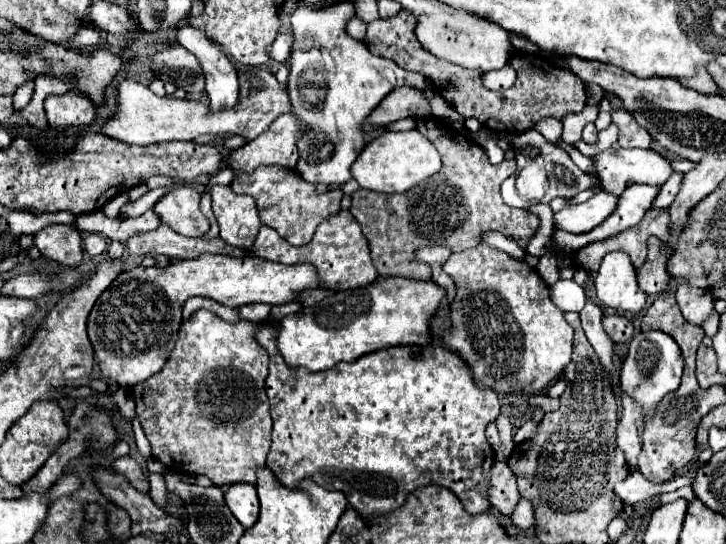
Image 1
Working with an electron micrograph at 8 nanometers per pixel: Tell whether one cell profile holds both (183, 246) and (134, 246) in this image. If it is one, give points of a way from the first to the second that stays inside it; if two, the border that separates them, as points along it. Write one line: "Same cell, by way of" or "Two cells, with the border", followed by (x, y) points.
Same cell, by way of (160, 237)

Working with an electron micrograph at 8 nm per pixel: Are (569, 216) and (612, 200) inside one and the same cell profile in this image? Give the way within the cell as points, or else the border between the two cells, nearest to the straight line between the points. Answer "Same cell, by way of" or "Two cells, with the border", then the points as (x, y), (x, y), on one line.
Same cell, by way of (590, 213)

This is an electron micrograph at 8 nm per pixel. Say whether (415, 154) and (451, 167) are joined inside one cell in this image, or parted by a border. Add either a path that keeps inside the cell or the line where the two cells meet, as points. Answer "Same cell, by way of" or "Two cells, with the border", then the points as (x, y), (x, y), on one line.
Two cells, with the border (360, 187), (387, 194), (404, 193), (404, 191), (424, 182), (428, 177), (432, 177), (434, 173), (440, 171), (442, 162), (436, 146), (416, 129)

